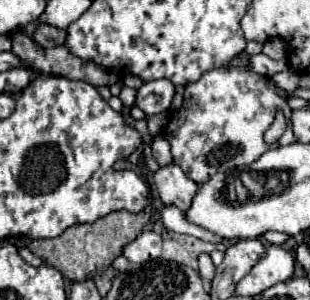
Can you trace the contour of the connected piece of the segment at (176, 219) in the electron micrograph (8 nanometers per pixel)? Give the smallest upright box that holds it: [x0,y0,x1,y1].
[162,206,234,246]

